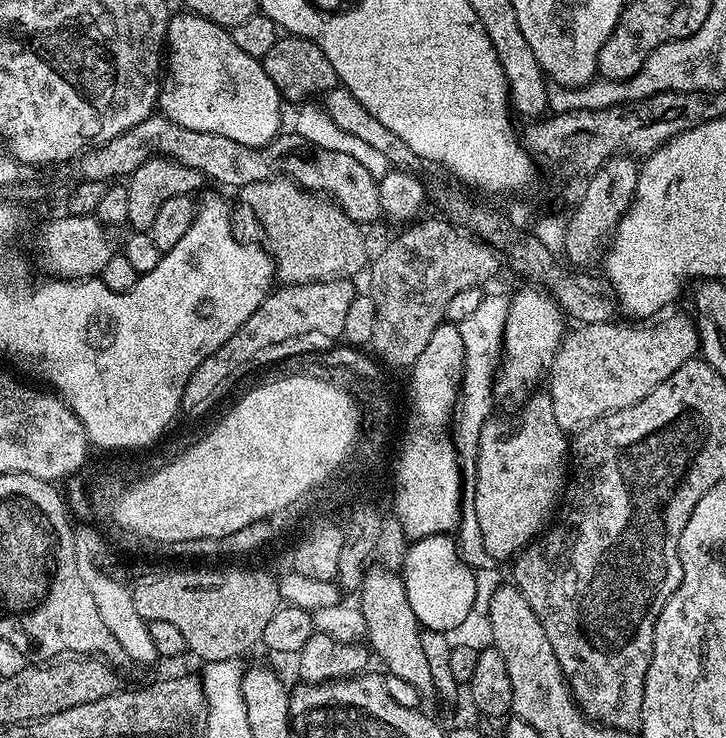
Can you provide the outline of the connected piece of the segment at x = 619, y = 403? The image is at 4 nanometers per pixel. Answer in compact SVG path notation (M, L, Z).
M667 316L661 324L649 328L635 328L632 322L582 324L565 335L546 380L546 395L554 402L558 426L576 430L589 420L646 398L650 390L699 353L700 334L693 317Z

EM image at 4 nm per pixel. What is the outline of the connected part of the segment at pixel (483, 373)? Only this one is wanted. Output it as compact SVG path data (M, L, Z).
M485 295L481 305L457 325L463 344L463 378L457 405L453 411L452 437L461 471L468 476L475 475L478 456L478 441L482 426L493 415L495 398L495 376L503 355L505 320L509 299L505 295Z

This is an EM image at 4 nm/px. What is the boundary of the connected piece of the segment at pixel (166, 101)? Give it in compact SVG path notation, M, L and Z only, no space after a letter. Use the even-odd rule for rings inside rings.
M181 11L181 16L173 15L168 21L168 39L166 41L166 75L162 80L160 90L160 98L158 101L159 111L174 122L178 122L178 126L186 126L188 130L202 130L206 134L222 134L222 138L234 138L234 142L242 142L242 146L254 146L261 148L269 144L271 140L281 135L280 128L280 104L282 105L282 97L279 90L274 86L274 82L270 82L270 74L266 74L263 63L259 59L251 57L245 51L240 50L235 45L229 29L218 26L214 22L210 22L210 18L202 18L197 12Z

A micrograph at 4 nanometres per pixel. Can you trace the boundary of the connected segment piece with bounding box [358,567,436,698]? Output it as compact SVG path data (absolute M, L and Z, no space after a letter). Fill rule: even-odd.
M369 567L361 580L359 592L358 607L366 619L366 640L373 655L382 660L389 675L405 679L419 690L421 697L433 697L436 687L421 646L422 630L408 602L403 577L386 568Z

